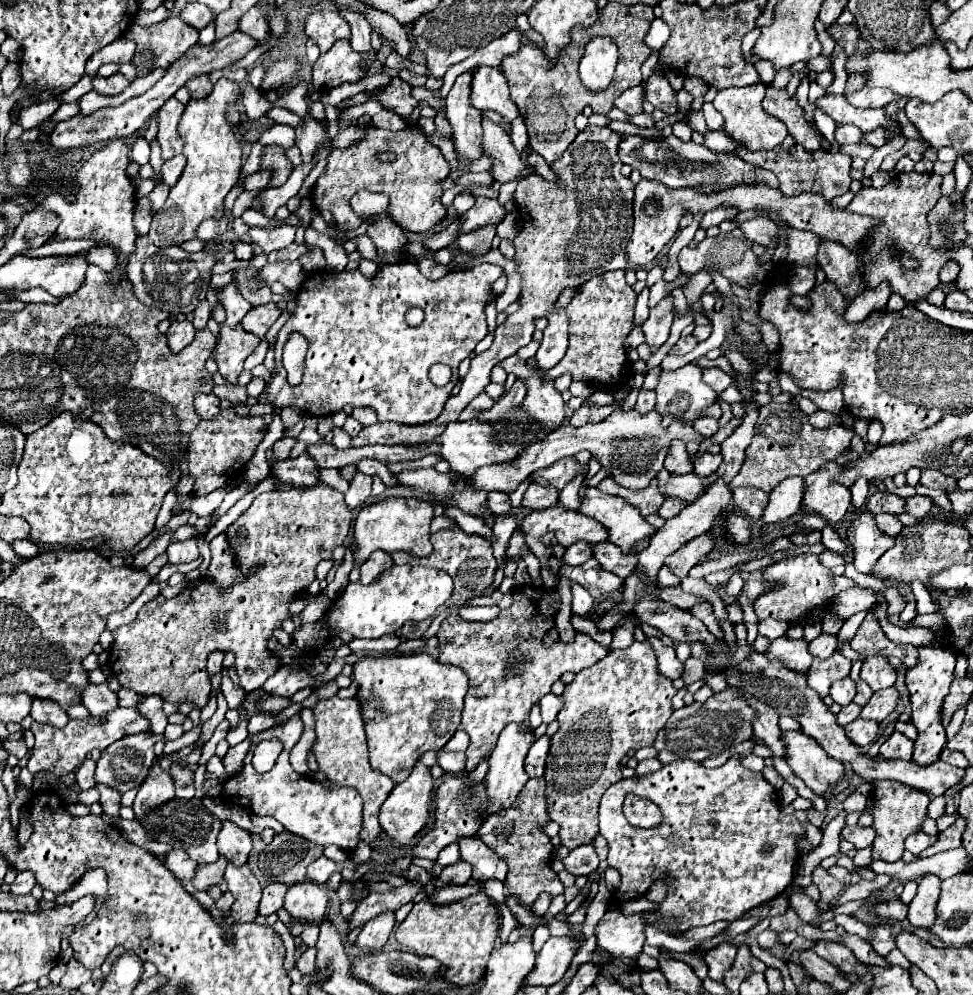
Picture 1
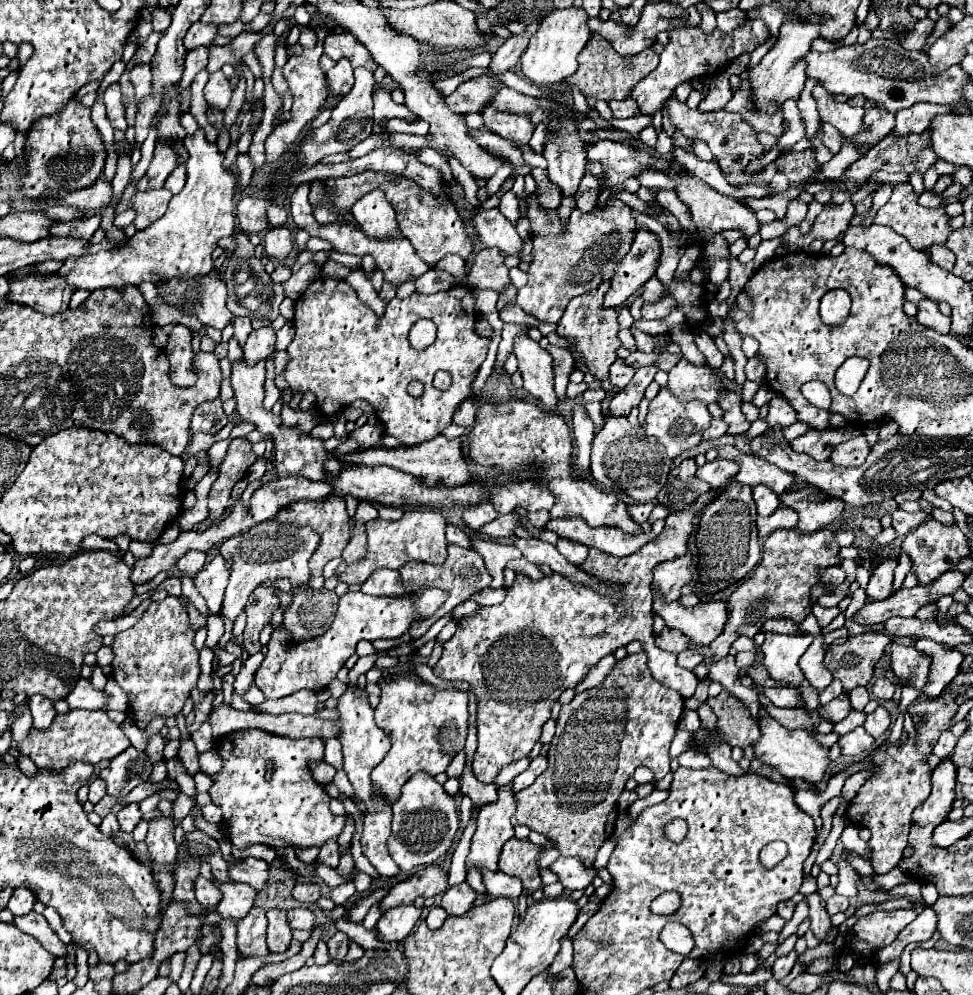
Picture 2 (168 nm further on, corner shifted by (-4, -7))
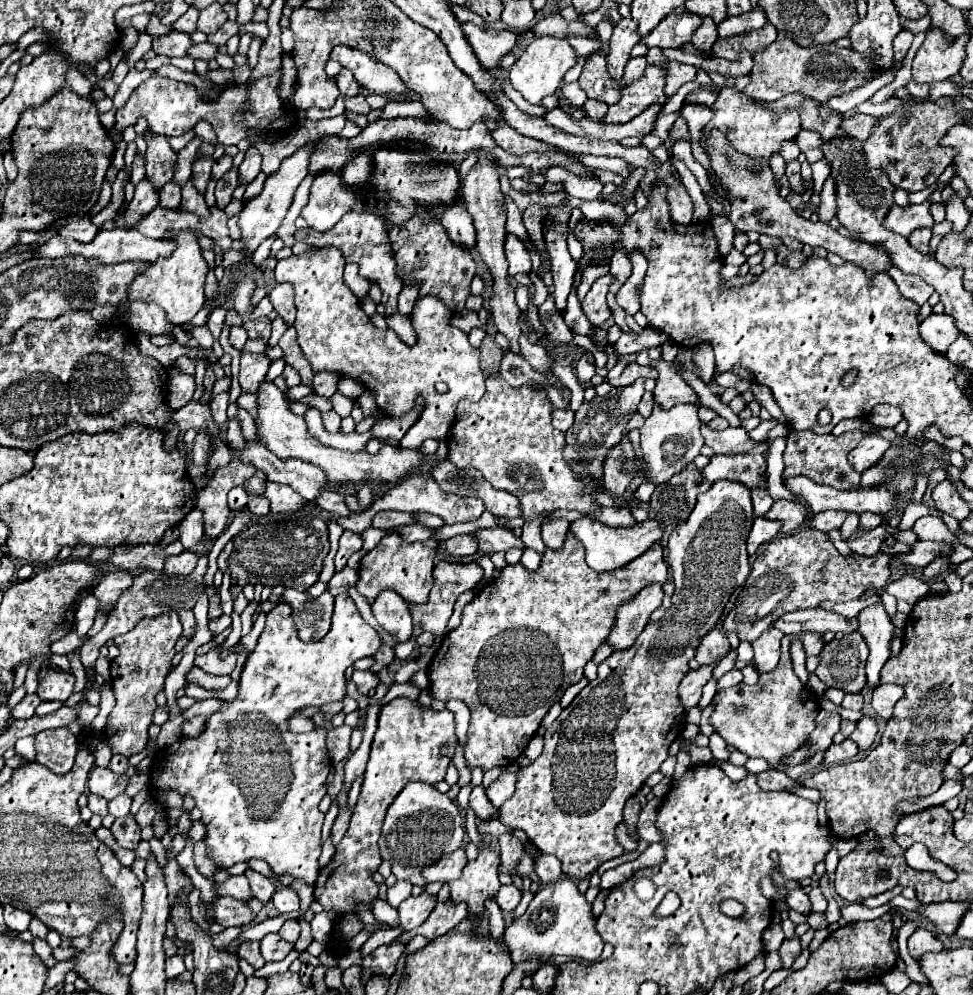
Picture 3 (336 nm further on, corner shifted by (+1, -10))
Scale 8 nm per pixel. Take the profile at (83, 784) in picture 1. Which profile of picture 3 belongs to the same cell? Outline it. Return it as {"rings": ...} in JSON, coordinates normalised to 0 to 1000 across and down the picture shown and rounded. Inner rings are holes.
{"rings":[[[90,798],[90,812],[97,818],[105,820],[105,822],[111,818],[111,806],[107,802],[103,802],[103,800],[97,800],[97,798]]]}

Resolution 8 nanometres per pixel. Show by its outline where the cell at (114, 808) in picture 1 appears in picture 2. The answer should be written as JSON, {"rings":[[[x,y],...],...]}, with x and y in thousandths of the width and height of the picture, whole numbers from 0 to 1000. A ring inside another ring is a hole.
{"rings":[[[133,807],[133,809],[128,809],[128,811],[126,811],[126,813],[120,817],[120,823],[122,823],[124,835],[135,837],[135,835],[139,833],[139,829],[143,827],[143,823],[145,823],[143,809],[141,809],[141,807]]]}

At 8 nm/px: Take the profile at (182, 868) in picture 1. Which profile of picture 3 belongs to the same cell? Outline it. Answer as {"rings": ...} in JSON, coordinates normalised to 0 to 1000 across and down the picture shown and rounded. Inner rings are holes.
{"rings":[[[224,901],[220,905],[220,915],[222,915],[222,927],[228,929],[230,933],[236,933],[236,931],[249,933],[263,923],[263,919],[255,913],[253,907],[247,907],[236,901]]]}

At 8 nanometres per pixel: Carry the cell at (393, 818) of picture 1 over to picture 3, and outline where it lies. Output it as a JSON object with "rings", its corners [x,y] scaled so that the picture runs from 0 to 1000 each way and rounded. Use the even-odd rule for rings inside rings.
{"rings":[[[421,786],[401,810],[388,842],[391,860],[403,868],[403,878],[409,884],[419,884],[425,890],[438,890],[434,872],[450,866],[456,858],[467,856],[477,846],[477,822],[469,808],[446,790]]]}

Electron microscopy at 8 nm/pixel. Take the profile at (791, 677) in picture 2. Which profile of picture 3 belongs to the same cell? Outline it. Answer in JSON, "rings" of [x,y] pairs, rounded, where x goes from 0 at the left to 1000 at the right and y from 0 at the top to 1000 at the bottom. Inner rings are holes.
{"rings":[[[789,631],[787,635],[783,635],[781,641],[777,641],[773,645],[775,651],[775,665],[781,671],[781,677],[785,675],[793,675],[802,663],[802,643],[804,643],[804,635],[800,635],[798,631]]]}

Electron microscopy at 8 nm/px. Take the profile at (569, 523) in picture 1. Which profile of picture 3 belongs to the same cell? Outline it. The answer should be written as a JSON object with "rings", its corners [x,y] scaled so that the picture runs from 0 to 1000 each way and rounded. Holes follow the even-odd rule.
{"rings":[[[596,521],[596,523],[586,527],[586,535],[602,551],[602,567],[606,571],[610,571],[613,575],[629,575],[629,573],[641,571],[645,565],[650,565],[652,561],[656,561],[664,553],[668,553],[672,547],[676,547],[680,543],[680,539],[682,539],[678,525],[670,523],[670,521],[666,521],[666,523],[658,525],[658,527],[645,529],[645,531],[627,531],[627,529],[621,529],[615,523]]]}

